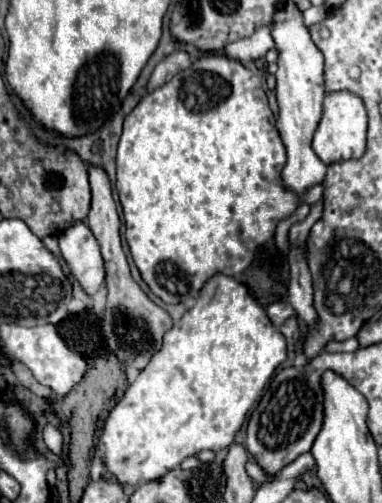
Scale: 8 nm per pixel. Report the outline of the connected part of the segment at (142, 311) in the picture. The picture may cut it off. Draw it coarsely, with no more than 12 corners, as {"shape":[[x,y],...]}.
{"shape":[[90,167],[88,227],[108,287],[102,333],[140,373],[172,319],[130,275],[110,181]]}

